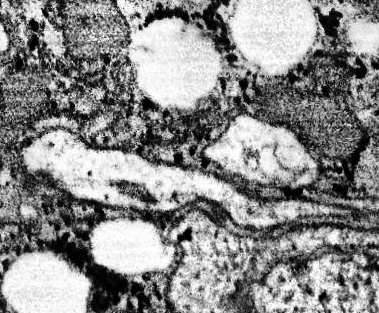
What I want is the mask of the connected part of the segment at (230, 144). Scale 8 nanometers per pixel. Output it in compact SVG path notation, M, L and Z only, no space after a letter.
M239 113L235 119L231 119L225 133L205 147L203 157L217 163L227 173L239 175L247 183L277 185L287 189L311 187L323 173L321 163L309 155L307 145L289 125L269 123L247 113Z

